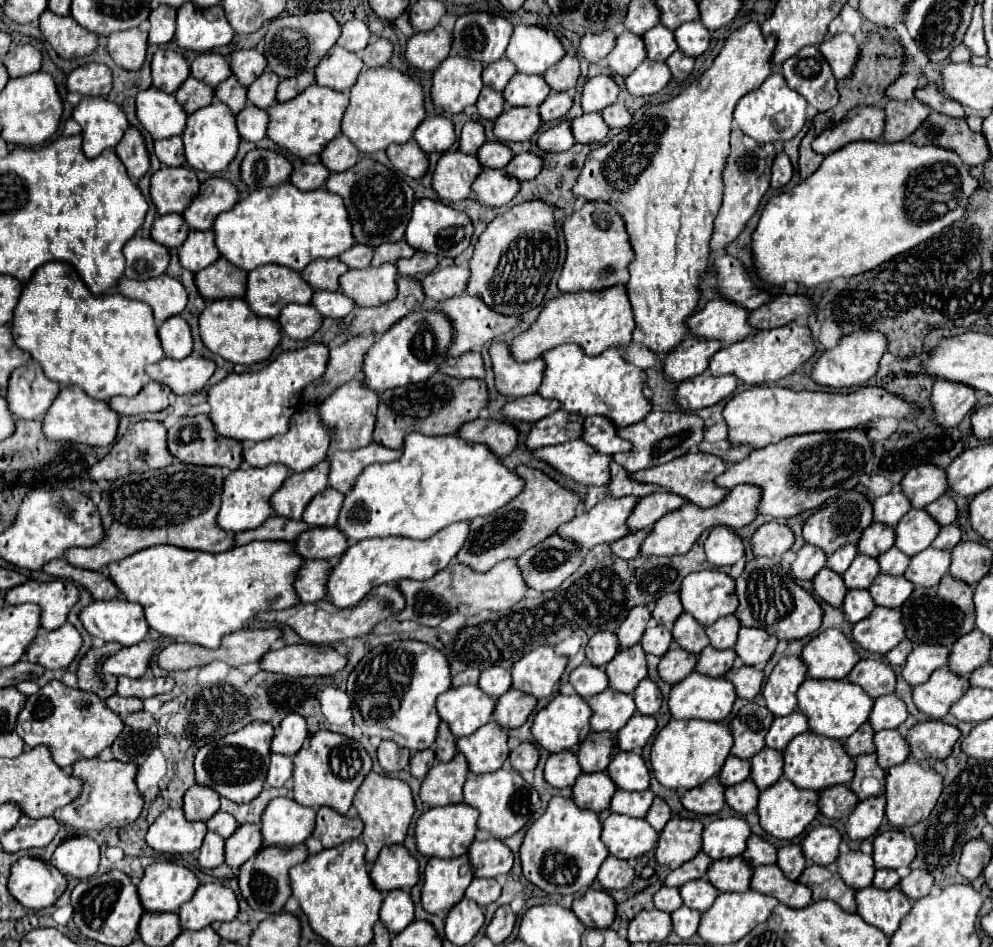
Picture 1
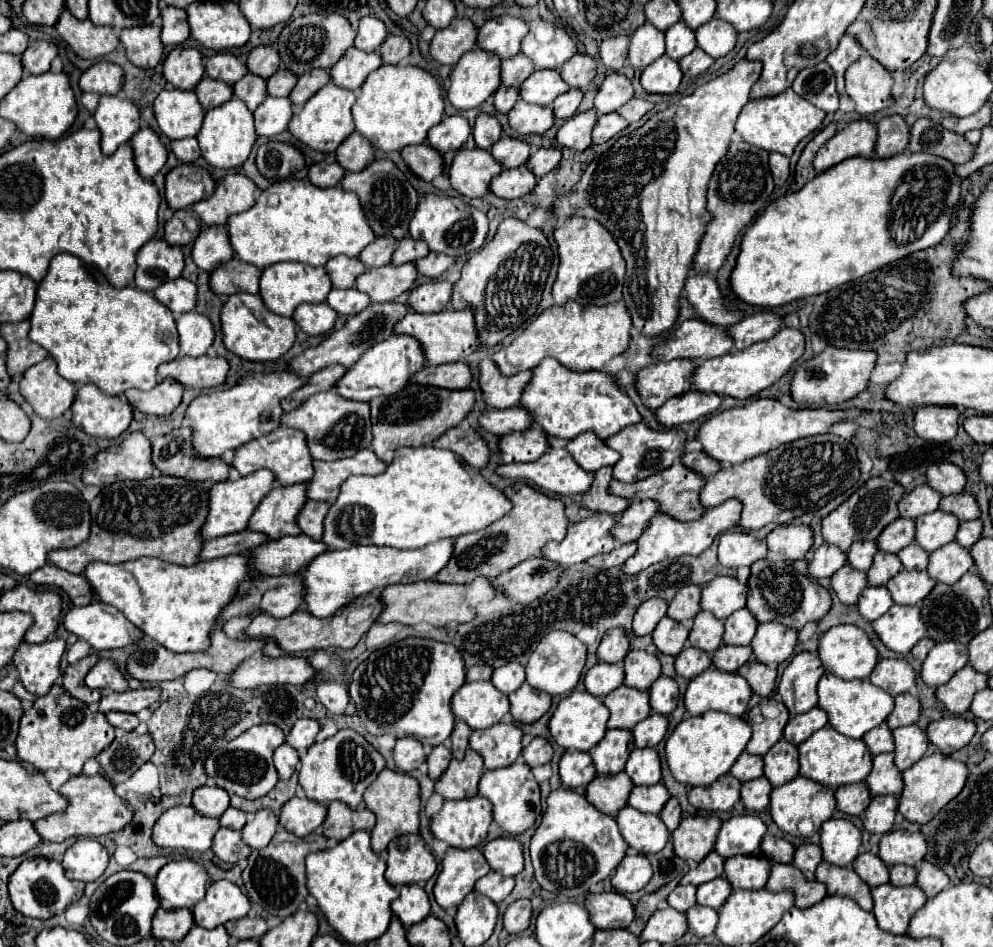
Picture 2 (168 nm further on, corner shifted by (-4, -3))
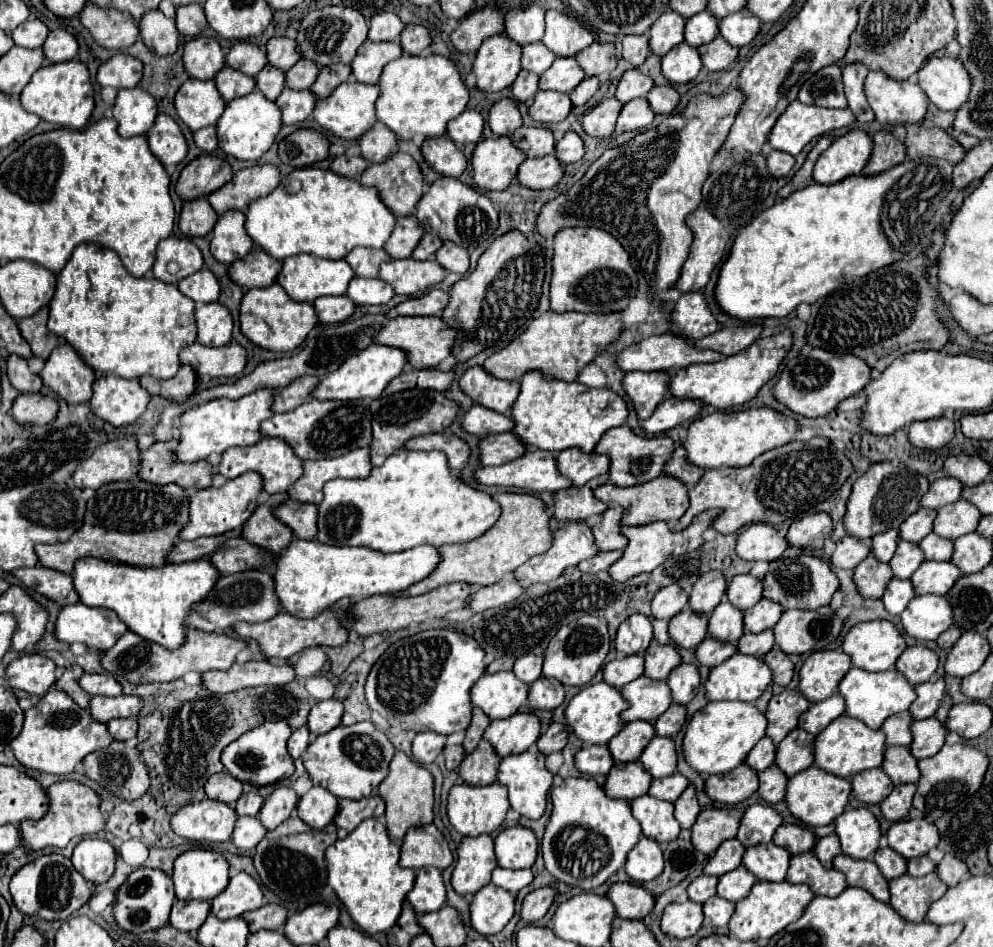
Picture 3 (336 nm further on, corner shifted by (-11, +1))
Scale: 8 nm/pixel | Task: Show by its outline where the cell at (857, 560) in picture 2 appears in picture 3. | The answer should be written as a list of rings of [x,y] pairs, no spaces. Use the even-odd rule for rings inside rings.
[[[888,529],[872,537],[872,555],[876,557],[876,561],[888,563],[894,555],[896,543],[898,543],[898,529]]]

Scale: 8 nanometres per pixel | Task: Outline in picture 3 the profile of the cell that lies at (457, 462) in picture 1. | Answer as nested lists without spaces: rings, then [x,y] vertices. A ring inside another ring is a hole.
[[[398,449],[392,457],[384,461],[384,465],[374,467],[372,473],[366,479],[334,479],[324,485],[324,501],[318,505],[318,541],[326,545],[358,545],[358,547],[370,547],[378,549],[382,553],[394,553],[394,551],[406,551],[416,545],[444,545],[444,543],[460,543],[460,541],[472,541],[472,537],[480,537],[480,533],[486,533],[500,517],[500,505],[484,491],[478,491],[470,487],[466,481],[456,477],[448,469],[448,457],[442,451],[408,451],[408,449]]]

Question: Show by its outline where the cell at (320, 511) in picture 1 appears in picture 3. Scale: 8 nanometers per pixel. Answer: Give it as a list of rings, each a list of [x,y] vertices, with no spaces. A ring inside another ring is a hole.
[[[284,501],[276,511],[280,521],[284,521],[296,537],[300,539],[316,539],[316,533],[318,533],[318,505],[314,503],[300,503],[300,501]]]

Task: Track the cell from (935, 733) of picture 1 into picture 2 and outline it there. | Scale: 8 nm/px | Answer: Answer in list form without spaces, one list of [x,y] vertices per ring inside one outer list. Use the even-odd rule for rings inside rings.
[[[943,717],[929,723],[927,735],[929,741],[937,745],[943,755],[951,755],[971,741],[971,737],[975,735],[975,723],[961,717]]]

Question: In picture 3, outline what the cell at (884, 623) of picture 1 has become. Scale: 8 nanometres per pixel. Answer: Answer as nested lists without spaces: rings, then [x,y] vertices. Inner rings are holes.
[[[920,595],[914,597],[908,607],[900,613],[900,623],[902,631],[918,641],[934,641],[942,631],[946,631],[952,625],[952,609],[948,609],[946,597],[940,595]]]

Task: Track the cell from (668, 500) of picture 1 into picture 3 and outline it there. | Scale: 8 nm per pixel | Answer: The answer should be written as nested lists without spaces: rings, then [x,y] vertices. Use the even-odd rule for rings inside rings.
[[[610,505],[610,507],[604,511],[602,521],[592,527],[596,545],[598,545],[602,551],[624,549],[624,547],[628,545],[628,539],[622,535],[622,517],[624,517],[624,507],[620,507],[620,505]]]

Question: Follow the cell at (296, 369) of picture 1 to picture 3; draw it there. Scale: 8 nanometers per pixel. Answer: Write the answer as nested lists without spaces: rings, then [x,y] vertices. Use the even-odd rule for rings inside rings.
[[[260,389],[256,393],[244,395],[240,399],[212,399],[200,405],[190,407],[186,413],[180,415],[182,421],[182,433],[180,433],[180,445],[178,445],[178,459],[180,461],[200,461],[208,459],[212,453],[222,455],[228,447],[242,447],[242,445],[254,445],[264,439],[264,433],[260,431],[260,423],[274,415],[272,411],[272,399],[274,389]]]

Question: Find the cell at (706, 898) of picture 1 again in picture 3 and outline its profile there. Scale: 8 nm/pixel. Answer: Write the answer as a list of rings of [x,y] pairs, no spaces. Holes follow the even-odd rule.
[[[740,865],[738,869],[726,873],[726,875],[722,875],[722,877],[718,879],[716,895],[736,903],[736,901],[744,899],[744,897],[750,893],[750,889],[752,889],[754,883],[756,883],[756,879],[752,879],[752,875]]]

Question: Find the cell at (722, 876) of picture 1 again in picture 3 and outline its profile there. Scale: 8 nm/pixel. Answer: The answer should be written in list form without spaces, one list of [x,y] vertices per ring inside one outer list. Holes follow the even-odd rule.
[[[756,845],[746,849],[742,857],[742,865],[758,879],[758,881],[782,881],[786,877],[786,869],[790,863],[790,855],[786,849],[778,845]]]

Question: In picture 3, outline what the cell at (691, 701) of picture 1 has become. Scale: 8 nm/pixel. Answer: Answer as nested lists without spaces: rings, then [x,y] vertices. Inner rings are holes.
[[[732,655],[710,669],[704,683],[708,701],[756,701],[770,685],[770,669],[762,659]]]

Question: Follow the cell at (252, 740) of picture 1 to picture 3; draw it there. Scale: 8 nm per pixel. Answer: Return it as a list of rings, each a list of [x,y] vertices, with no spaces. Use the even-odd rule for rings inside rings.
[[[268,721],[266,725],[260,725],[248,733],[244,733],[244,737],[238,737],[236,741],[232,741],[224,751],[222,751],[222,765],[226,767],[226,771],[230,775],[234,775],[238,781],[242,783],[250,783],[256,787],[262,785],[276,785],[282,779],[288,779],[294,773],[294,763],[288,757],[286,751],[286,741],[290,737],[292,729],[288,723],[284,721]]]

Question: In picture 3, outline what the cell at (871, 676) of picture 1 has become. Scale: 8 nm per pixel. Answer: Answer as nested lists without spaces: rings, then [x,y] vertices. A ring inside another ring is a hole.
[[[922,645],[908,647],[896,659],[896,665],[894,665],[894,669],[898,673],[902,673],[910,685],[926,683],[930,679],[930,675],[936,671],[936,667],[938,667],[938,655]]]

